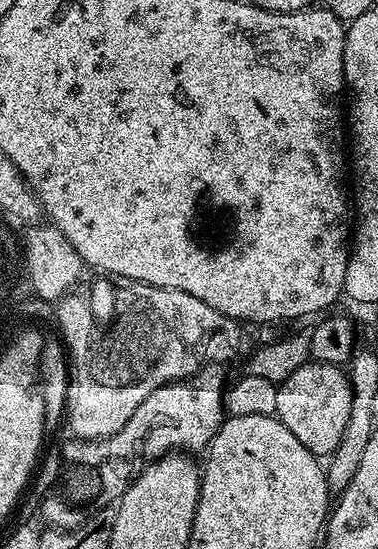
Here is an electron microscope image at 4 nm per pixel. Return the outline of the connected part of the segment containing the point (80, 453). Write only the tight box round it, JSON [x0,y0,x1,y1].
[75,364,225,497]

